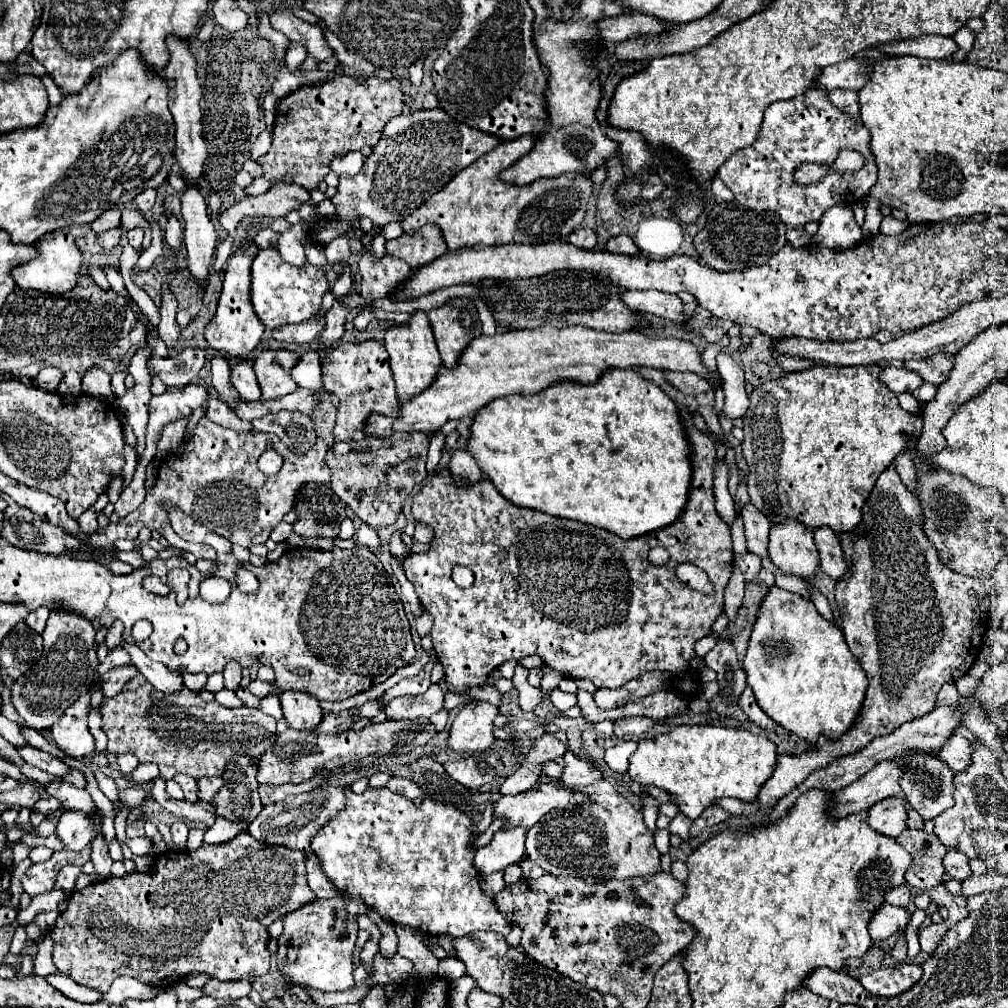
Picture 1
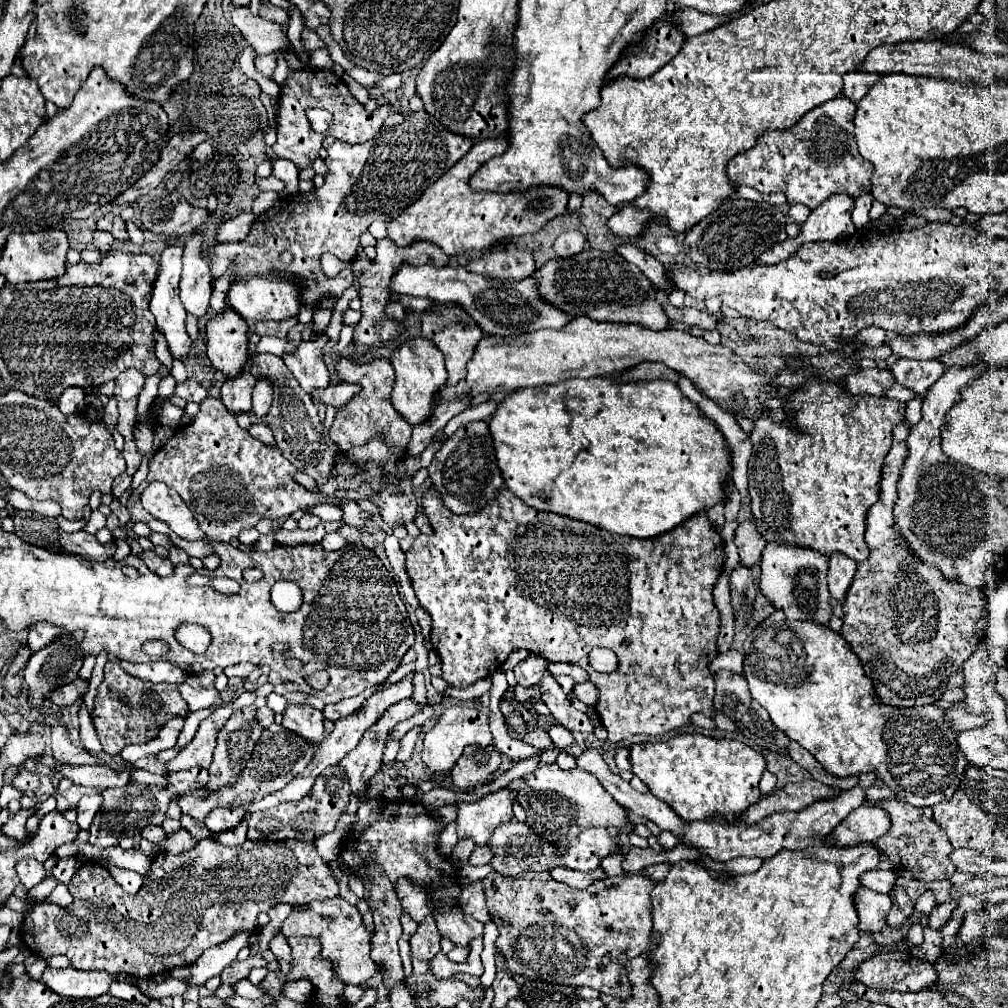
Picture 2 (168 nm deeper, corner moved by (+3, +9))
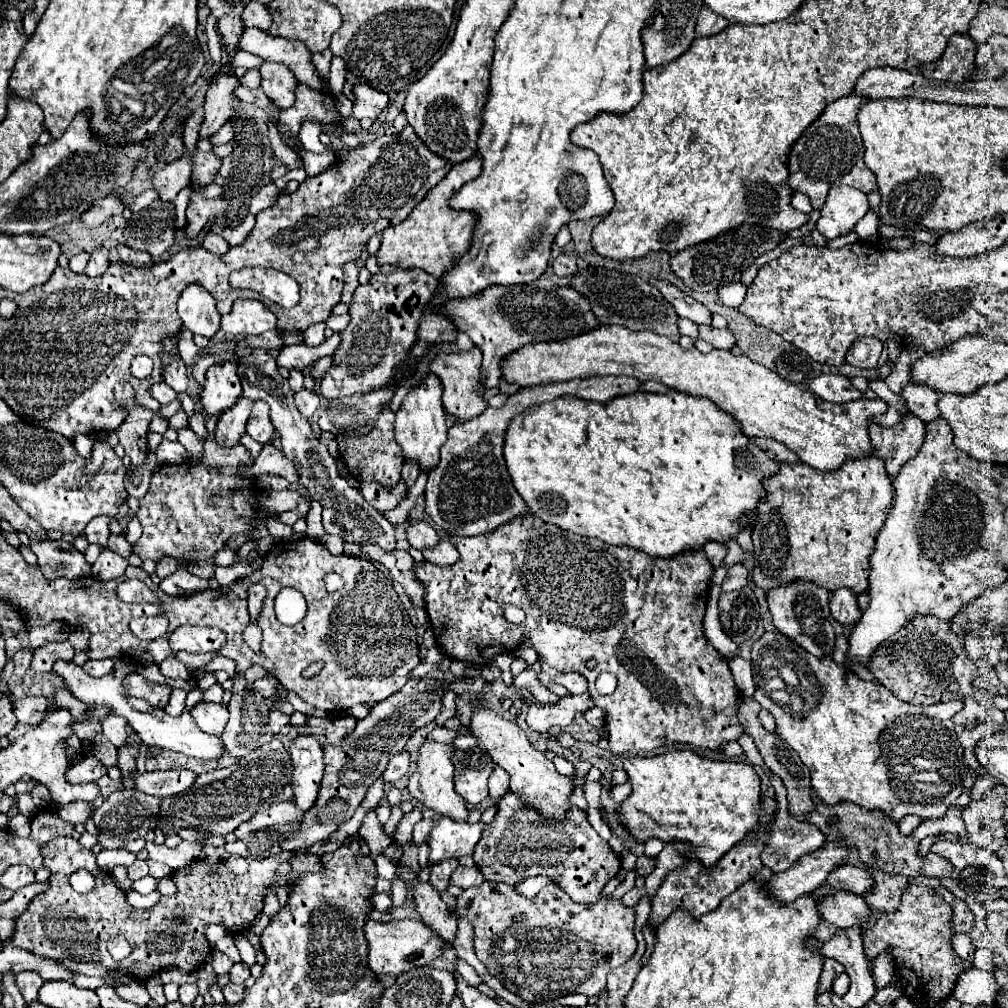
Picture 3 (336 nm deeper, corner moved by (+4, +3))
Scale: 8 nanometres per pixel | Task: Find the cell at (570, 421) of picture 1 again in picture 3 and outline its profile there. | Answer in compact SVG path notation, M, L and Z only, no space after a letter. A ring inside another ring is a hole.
M635 392L635 394L627 394L627 396L617 396L609 402L591 402L591 400L581 400L577 396L559 396L557 400L545 402L545 404L537 404L537 408L529 408L529 412L521 412L521 416L513 418L513 424L509 424L507 432L505 432L505 462L507 462L507 470L511 476L513 486L517 488L519 496L525 498L525 502L529 504L529 510L533 516L541 518L543 522L561 526L563 530L571 530L575 534L581 536L593 536L599 538L607 544L625 544L631 548L637 548L649 556L675 556L679 552L685 550L695 550L695 548L703 548L705 542L709 540L717 540L717 542L725 542L727 538L735 536L739 532L739 528L743 528L751 514L755 512L757 500L765 494L763 486L761 486L761 478L769 476L771 472L777 472L777 464L761 450L749 444L749 436L745 436L741 432L741 428L737 426L737 422L725 414L723 410L719 410L711 400L707 398L695 398L683 392L667 392L667 394L651 394L651 392Z

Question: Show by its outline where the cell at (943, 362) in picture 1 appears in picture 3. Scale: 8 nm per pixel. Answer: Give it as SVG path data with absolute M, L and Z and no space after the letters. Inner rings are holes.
M907 382L901 390L903 398L907 400L907 406L909 410L921 418L923 422L931 422L939 416L939 408L937 408L937 402L939 402L939 396L941 392L933 392L933 388L921 388L919 384L913 384L913 382Z

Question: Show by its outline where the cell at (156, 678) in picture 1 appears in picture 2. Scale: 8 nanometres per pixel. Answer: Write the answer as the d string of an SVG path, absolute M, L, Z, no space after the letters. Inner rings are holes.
M180 684L180 694L182 698L186 700L188 704L188 710L190 712L196 712L196 710L202 710L202 708L220 708L220 706L228 706L232 704L240 694L242 694L242 684L240 684L240 690L226 702L220 698L220 692L216 688L204 688L204 686L196 686L192 688L190 684Z

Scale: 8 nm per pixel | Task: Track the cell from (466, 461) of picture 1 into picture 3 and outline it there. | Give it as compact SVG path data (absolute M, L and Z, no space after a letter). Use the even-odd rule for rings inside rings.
M593 376L585 380L573 378L569 382L521 388L519 392L511 394L501 408L487 408L481 416L451 426L449 438L441 448L441 460L437 468L429 472L427 490L425 490L425 502L427 502L425 512L441 530L457 536L485 534L509 522L515 516L527 514L529 508L513 488L503 460L503 436L511 418L523 412L525 408L531 408L545 400L553 400L563 394L579 396L593 402L607 402L617 396L633 394L639 388L641 388L641 380L631 376Z

